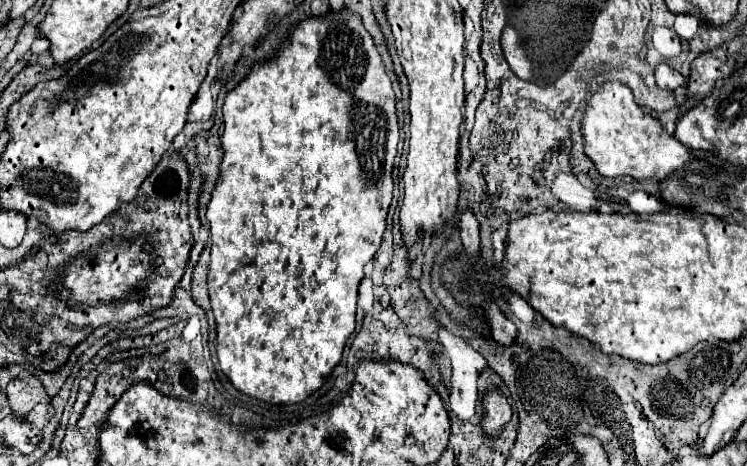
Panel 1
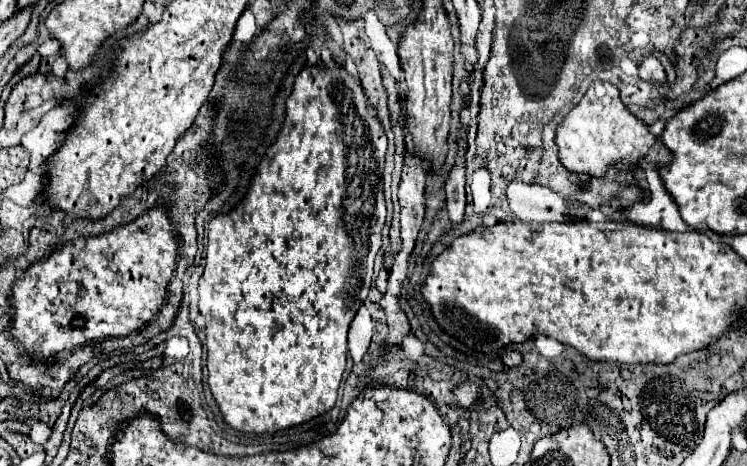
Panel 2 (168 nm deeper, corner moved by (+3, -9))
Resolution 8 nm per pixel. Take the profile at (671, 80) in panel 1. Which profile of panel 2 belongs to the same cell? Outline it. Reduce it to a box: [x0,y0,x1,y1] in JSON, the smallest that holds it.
[638,56,666,82]

